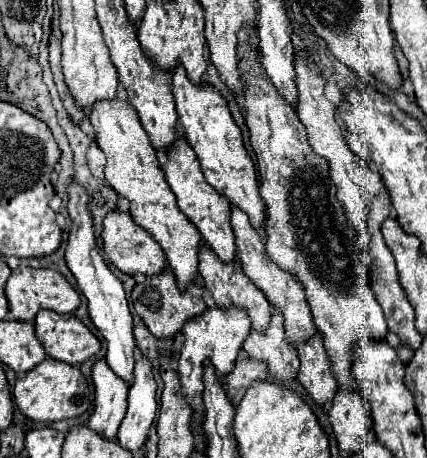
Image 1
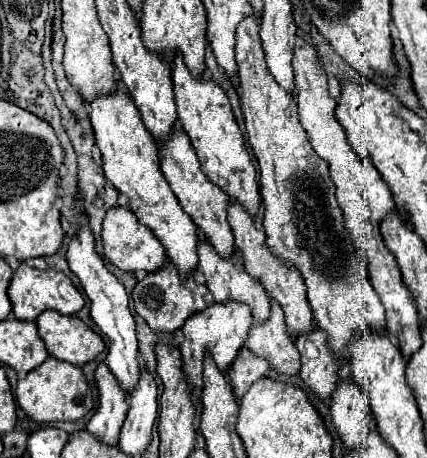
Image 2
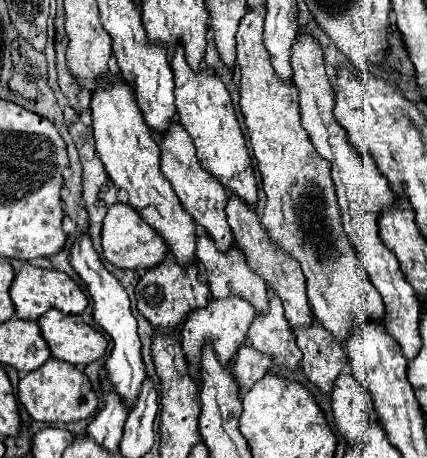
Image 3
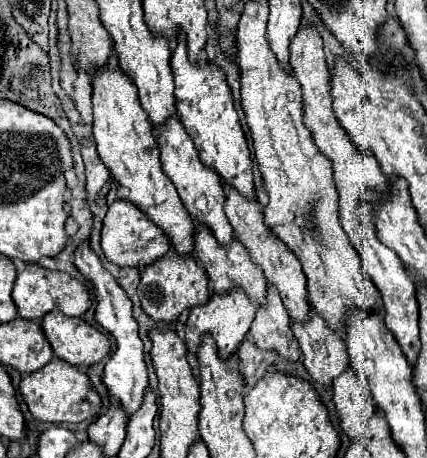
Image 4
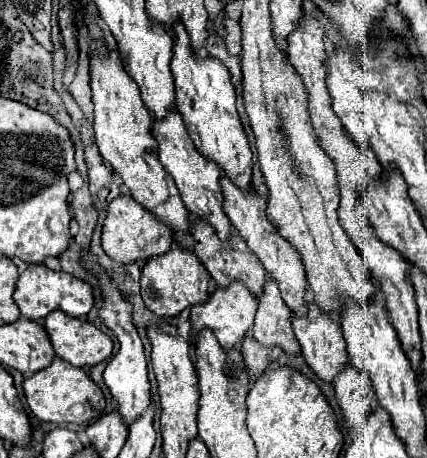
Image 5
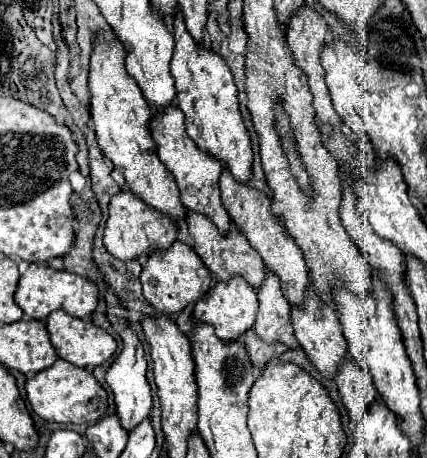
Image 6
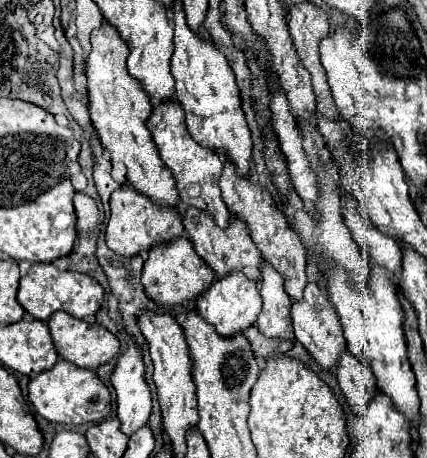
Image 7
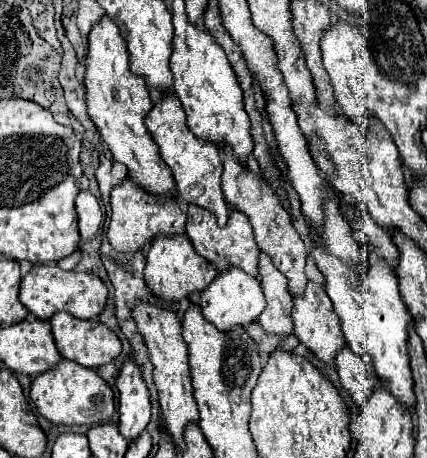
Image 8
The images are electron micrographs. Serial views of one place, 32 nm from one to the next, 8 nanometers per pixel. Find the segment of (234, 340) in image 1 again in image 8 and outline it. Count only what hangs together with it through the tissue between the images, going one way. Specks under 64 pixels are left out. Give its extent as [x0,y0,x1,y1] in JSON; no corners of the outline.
[200,268,264,330]

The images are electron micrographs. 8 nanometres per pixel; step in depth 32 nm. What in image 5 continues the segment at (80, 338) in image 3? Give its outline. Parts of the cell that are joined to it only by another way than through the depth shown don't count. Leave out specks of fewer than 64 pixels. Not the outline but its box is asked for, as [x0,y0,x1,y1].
[44,310,114,370]

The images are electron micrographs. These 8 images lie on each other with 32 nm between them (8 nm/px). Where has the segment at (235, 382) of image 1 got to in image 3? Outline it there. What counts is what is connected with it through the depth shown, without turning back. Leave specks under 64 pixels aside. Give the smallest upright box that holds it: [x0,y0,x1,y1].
[234,344,272,392]

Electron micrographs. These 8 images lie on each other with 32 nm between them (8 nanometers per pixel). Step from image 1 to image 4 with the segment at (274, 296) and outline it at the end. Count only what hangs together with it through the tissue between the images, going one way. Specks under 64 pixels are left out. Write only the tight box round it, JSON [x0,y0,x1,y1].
[224,184,310,322]

